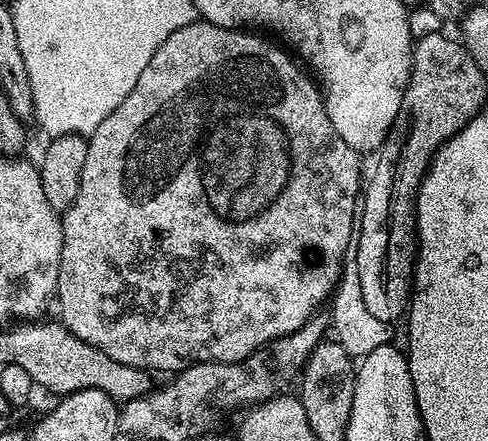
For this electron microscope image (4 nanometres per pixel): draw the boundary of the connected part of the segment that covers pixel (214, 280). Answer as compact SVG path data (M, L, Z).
M196 19L192 23L180 27L180 31L172 31L172 35L168 35L168 39L164 39L164 43L156 51L156 55L152 55L152 59L148 59L148 67L144 67L144 71L140 71L140 79L136 79L136 87L132 87L132 91L128 91L124 103L120 103L120 107L116 107L116 111L112 111L112 115L108 115L108 119L104 119L104 123L100 123L100 127L96 127L96 131L89 134L86 143L88 155L84 155L84 167L80 171L80 191L76 191L76 199L72 203L72 207L68 207L66 212L61 214L62 250L58 268L56 309L58 305L59 311L62 312L60 321L65 325L66 330L72 335L76 335L76 339L104 351L104 355L108 355L108 359L116 359L116 363L128 363L128 367L140 367L151 371L159 369L162 373L177 375L183 369L201 361L244 361L246 357L252 356L263 347L281 337L292 336L297 329L304 327L311 317L331 300L332 294L338 287L339 277L342 273L342 261L345 259L348 239L351 238L352 215L356 199L364 185L362 165L358 162L360 154L357 149L348 147L348 143L344 143L344 139L340 139L340 135L336 135L336 127L332 127L332 119L328 119L326 103L322 99L319 86L303 72L299 62L285 48L279 47L277 44L275 44L276 46L269 45L265 39L267 40L265 36L254 31L225 29L201 19Z

